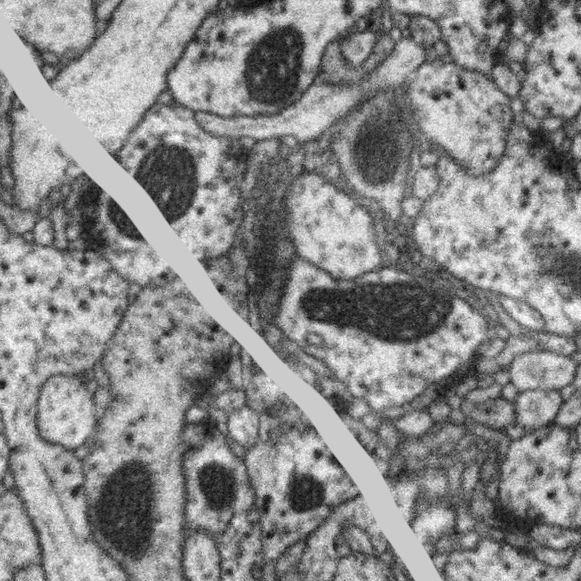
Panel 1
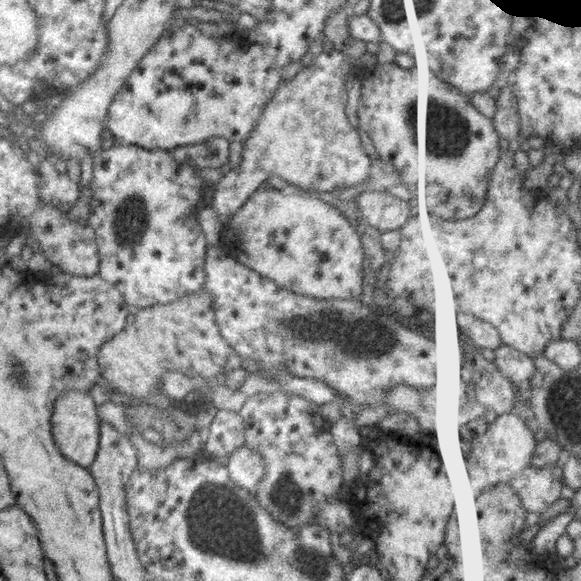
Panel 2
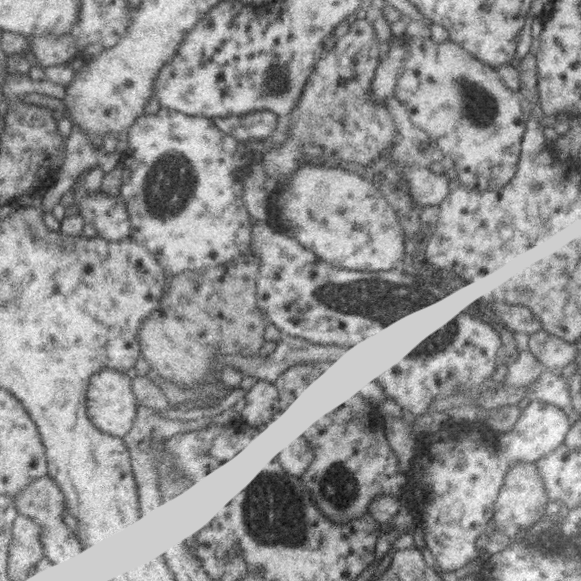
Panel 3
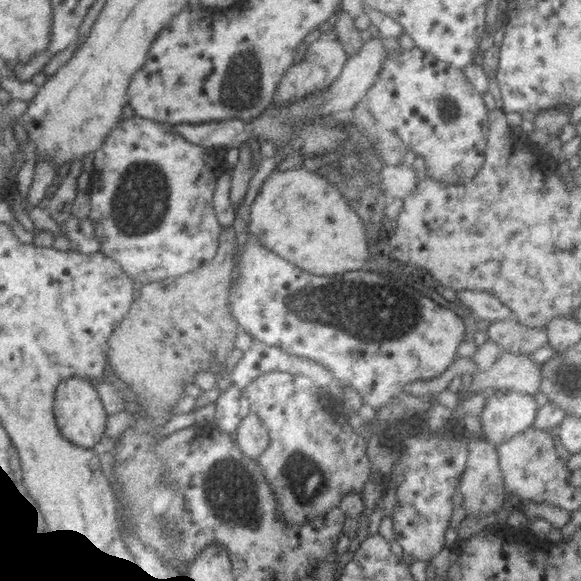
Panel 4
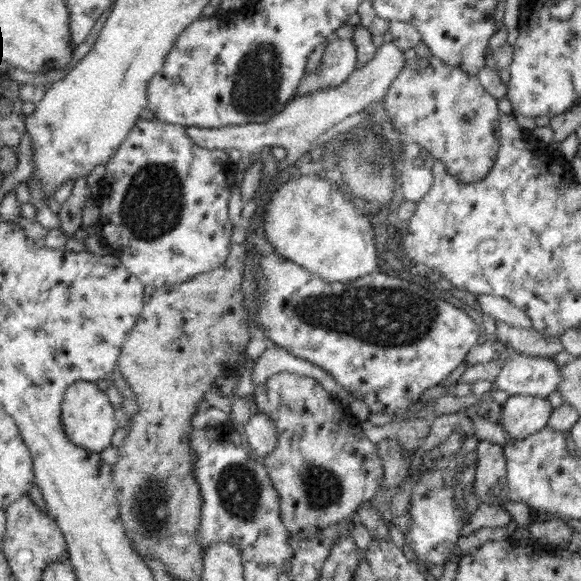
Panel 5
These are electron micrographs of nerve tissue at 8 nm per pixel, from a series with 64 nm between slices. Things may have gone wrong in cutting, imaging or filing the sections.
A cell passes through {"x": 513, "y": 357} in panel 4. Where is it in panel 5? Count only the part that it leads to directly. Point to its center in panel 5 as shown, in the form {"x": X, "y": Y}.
{"x": 537, "y": 376}

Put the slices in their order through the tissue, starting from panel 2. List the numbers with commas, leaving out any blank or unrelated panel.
2, 3, 4, 5, 1

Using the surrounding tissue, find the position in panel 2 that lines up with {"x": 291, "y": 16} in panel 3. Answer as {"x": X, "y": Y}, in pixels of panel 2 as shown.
{"x": 253, "y": 46}

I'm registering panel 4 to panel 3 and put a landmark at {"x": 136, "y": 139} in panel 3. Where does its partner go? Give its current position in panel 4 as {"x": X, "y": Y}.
{"x": 103, "y": 153}

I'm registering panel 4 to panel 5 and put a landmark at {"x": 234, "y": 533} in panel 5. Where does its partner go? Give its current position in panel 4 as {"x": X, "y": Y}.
{"x": 225, "y": 529}

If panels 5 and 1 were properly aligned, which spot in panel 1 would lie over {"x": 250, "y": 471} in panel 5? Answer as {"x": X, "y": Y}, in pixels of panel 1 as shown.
{"x": 231, "y": 470}

